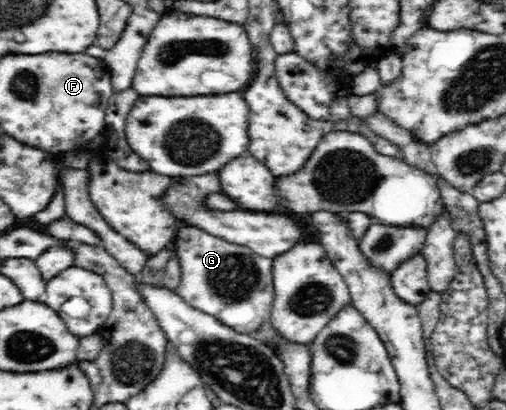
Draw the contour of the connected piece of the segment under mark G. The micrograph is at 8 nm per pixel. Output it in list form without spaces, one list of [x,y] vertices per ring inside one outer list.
[[[195,226],[179,227],[172,246],[182,268],[180,286],[176,288],[175,293],[181,296],[189,306],[202,310],[205,314],[211,314],[225,326],[230,326],[239,333],[249,334],[256,331],[264,322],[269,321],[274,301],[271,258],[261,258],[247,246],[231,244]]]

